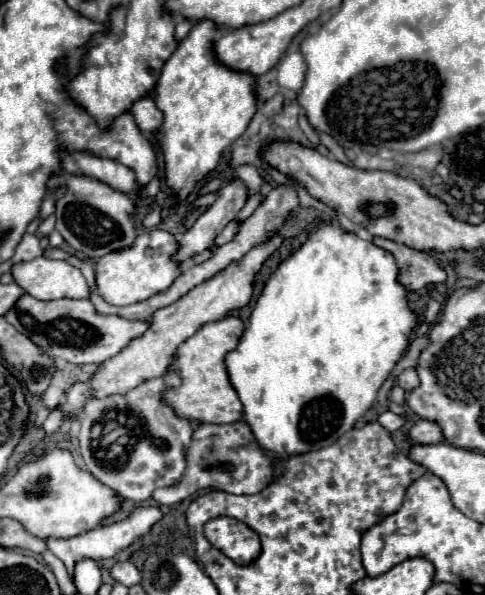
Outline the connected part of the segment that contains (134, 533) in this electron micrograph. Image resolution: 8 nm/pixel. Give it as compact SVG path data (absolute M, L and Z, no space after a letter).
M150 506L150 508L136 508L126 520L116 522L116 524L108 524L108 526L100 526L92 532L86 532L84 536L76 536L72 540L56 540L56 538L48 538L48 550L54 552L68 568L68 572L72 574L72 564L76 560L80 560L80 556L88 556L92 560L106 560L106 558L114 558L120 550L128 548L132 542L136 542L138 538L142 538L158 520L162 518L162 510L158 506Z

